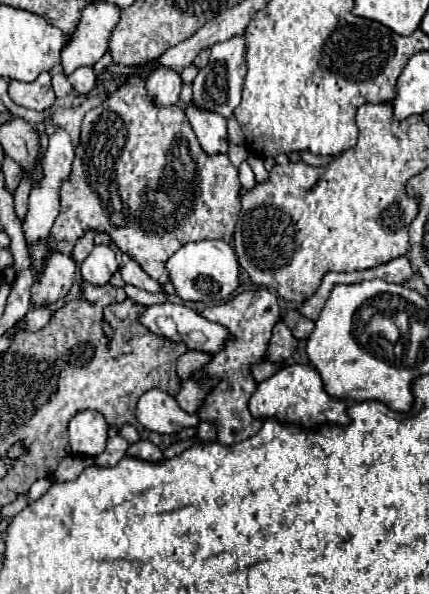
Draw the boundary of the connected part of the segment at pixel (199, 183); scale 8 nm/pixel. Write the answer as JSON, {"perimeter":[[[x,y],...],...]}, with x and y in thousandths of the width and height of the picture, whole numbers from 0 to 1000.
{"perimeter":[[[310,131],[245,165],[240,175],[203,189],[189,209],[189,239],[175,249],[166,300],[142,316],[142,354],[119,387],[114,411],[128,424],[166,428],[175,404],[189,401],[203,384],[254,391],[277,421],[296,424],[357,471],[380,478],[394,471],[385,441],[427,411],[455,404],[543,404],[562,350],[557,320],[552,283],[524,259],[483,263],[469,253],[427,182],[361,178],[338,162],[338,131]]]}

